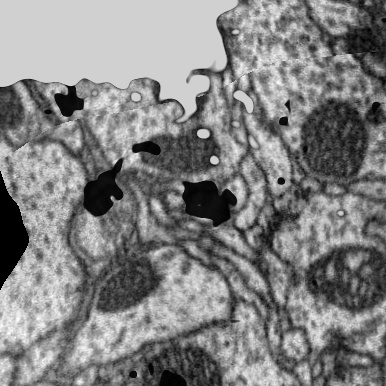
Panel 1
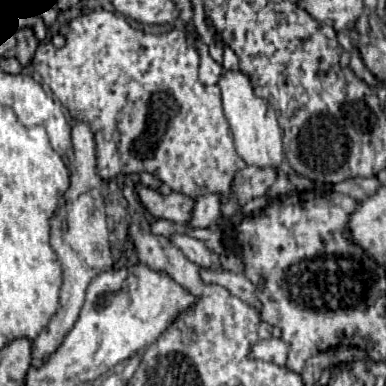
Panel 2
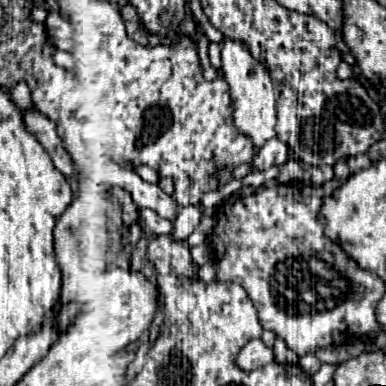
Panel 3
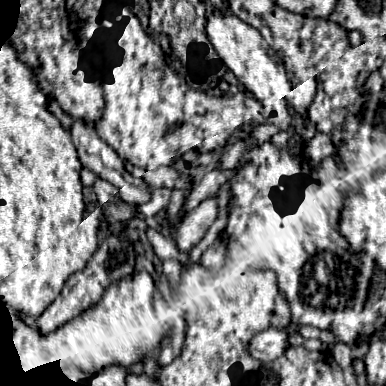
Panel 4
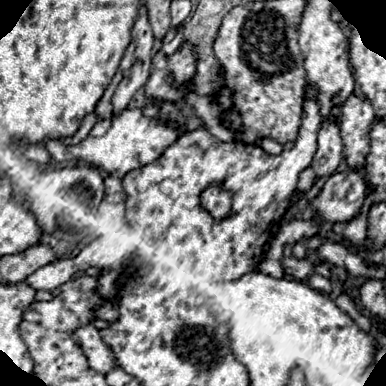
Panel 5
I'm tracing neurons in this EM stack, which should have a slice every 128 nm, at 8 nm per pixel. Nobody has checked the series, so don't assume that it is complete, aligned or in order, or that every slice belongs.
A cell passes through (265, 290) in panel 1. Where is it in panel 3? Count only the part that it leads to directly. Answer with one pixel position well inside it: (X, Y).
(157, 225)

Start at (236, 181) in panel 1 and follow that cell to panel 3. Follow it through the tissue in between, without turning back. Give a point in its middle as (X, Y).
(189, 218)

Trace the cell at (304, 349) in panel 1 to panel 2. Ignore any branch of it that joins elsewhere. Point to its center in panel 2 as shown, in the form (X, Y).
(275, 350)

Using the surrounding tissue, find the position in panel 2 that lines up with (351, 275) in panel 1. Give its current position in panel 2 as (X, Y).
(350, 275)

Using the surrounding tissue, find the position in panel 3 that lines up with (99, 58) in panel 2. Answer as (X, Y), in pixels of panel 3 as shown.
(99, 51)

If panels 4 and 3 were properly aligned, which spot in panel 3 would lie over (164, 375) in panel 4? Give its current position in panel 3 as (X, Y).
(127, 373)

